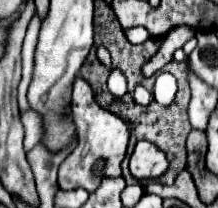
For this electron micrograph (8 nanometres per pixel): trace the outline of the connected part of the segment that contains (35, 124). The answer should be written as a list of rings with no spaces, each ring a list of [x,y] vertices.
[[[31,109],[27,113],[21,113],[21,121],[25,125],[25,141],[23,141],[23,147],[25,147],[25,153],[29,153],[41,141],[43,121],[41,121],[41,115],[35,113],[35,111],[31,111]]]

